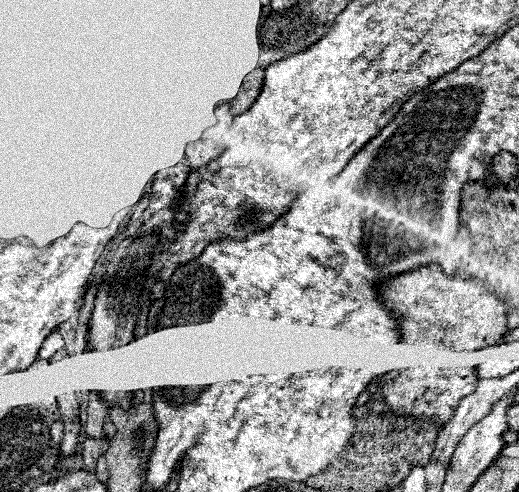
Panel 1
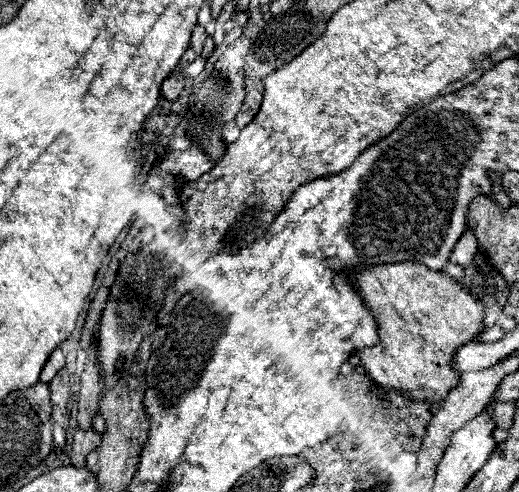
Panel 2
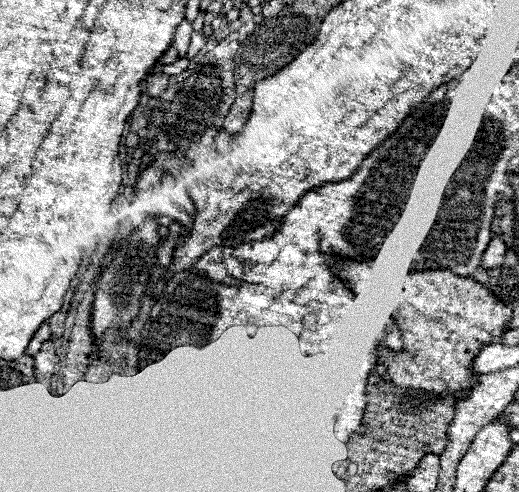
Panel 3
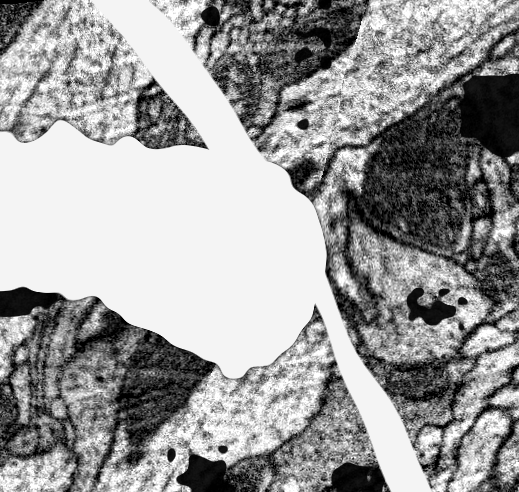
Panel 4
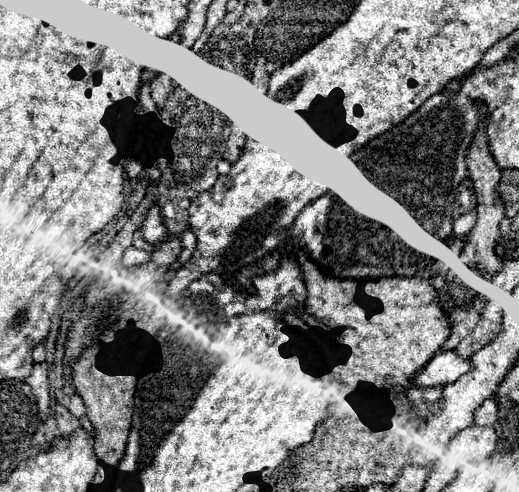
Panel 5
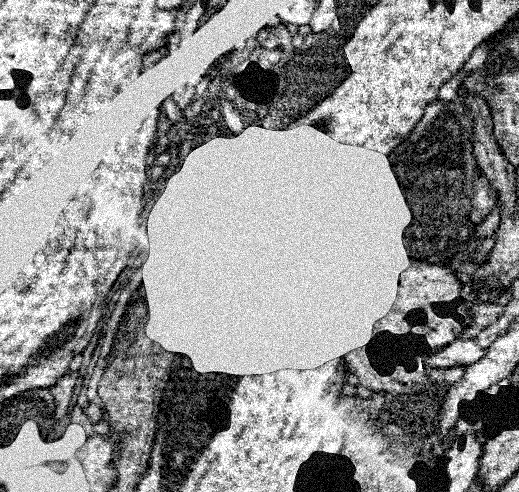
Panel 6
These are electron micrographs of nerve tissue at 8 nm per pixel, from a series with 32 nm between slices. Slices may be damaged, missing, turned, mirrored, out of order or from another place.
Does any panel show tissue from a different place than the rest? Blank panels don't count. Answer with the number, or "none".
none

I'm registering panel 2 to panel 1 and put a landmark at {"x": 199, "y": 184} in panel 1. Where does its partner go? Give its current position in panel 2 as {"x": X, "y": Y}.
{"x": 191, "y": 199}

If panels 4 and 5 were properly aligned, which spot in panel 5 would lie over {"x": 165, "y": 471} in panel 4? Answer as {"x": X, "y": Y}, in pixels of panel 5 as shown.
{"x": 173, "y": 478}

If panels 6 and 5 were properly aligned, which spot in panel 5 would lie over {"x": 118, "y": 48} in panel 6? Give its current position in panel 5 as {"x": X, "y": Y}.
{"x": 113, "y": 59}

